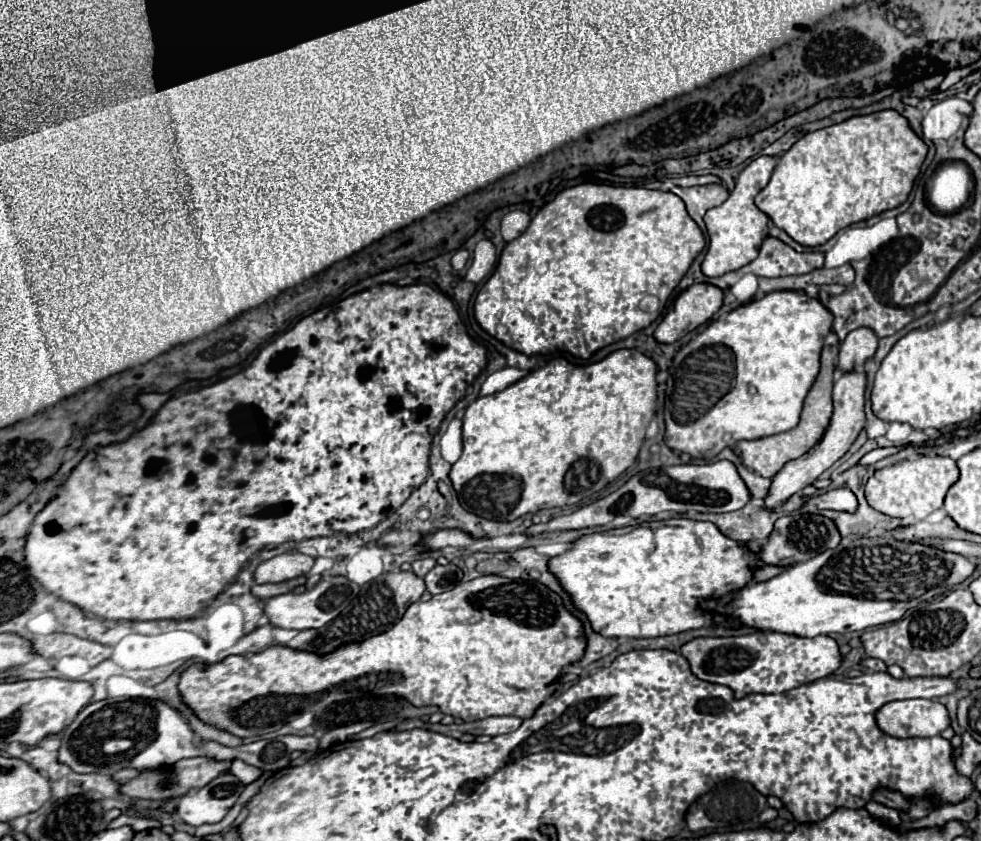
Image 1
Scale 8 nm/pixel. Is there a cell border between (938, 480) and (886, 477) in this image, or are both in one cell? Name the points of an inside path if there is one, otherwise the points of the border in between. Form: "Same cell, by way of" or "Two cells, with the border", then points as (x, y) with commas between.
Same cell, by way of (918, 465)

